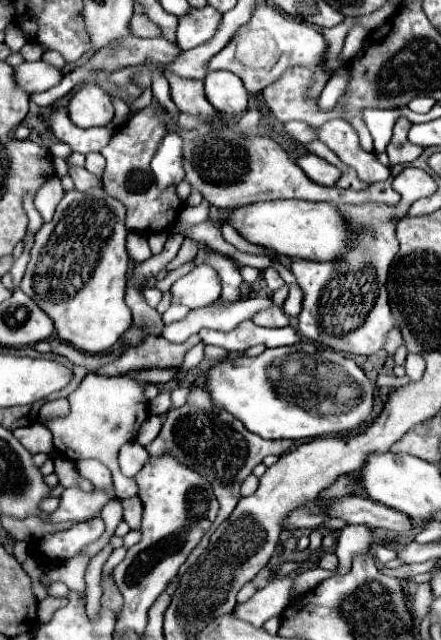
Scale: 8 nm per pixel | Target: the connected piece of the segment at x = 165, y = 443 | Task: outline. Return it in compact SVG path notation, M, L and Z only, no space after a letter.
M194 389L180 409L170 409L164 419L164 429L158 437L146 447L152 457L160 457L170 453L182 465L194 469L196 473L204 475L212 485L212 491L220 503L220 513L214 521L214 529L228 519L240 499L240 485L252 473L252 469L262 463L266 455L284 455L292 441L288 439L262 439L250 433L234 415L224 409L218 409L204 389Z

